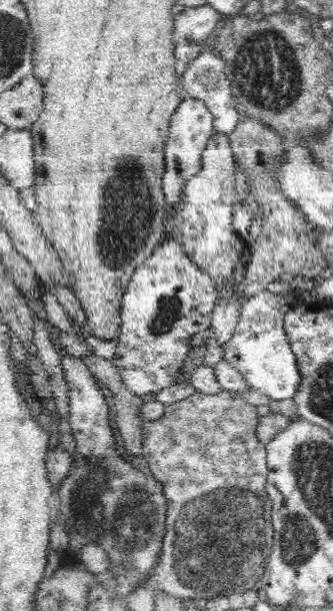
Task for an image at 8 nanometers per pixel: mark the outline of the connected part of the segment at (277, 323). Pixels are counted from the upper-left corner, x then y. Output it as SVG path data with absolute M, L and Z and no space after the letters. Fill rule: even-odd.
M268 288L245 297L237 315L234 334L224 349L224 359L241 373L249 387L277 401L293 398L301 380L297 358L284 326L284 317L290 307L288 297L273 293Z

